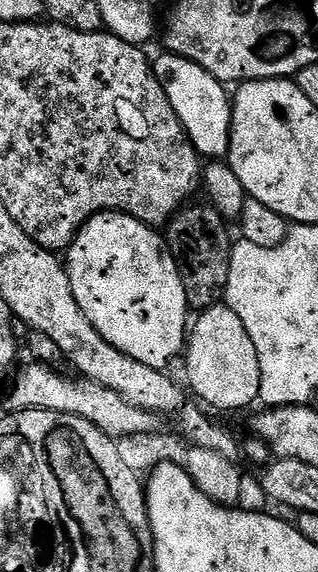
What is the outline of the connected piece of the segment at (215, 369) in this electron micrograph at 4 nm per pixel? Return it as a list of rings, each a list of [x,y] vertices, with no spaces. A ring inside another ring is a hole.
[[[223,302],[200,311],[198,316],[199,321],[190,325],[185,341],[190,391],[195,391],[208,409],[216,408],[219,412],[239,412],[256,403],[261,390],[261,362],[257,362],[257,349],[253,347],[253,338],[245,334],[241,318]]]

